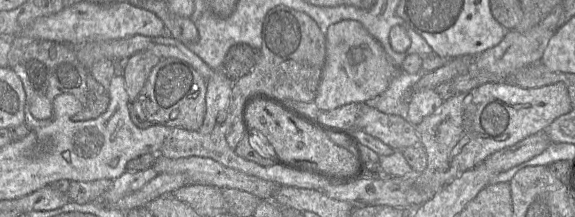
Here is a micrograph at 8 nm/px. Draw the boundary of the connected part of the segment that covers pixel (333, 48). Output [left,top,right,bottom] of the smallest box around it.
[314,20,422,111]

